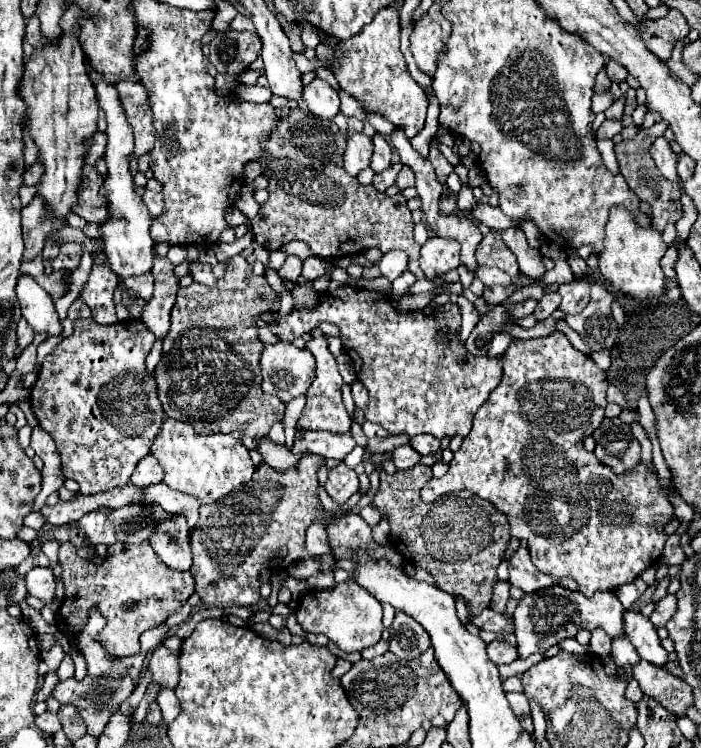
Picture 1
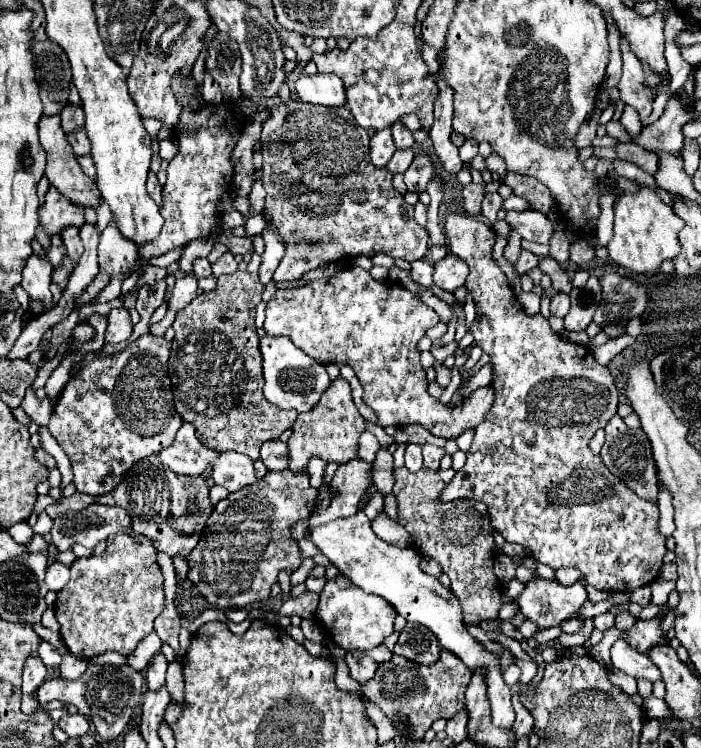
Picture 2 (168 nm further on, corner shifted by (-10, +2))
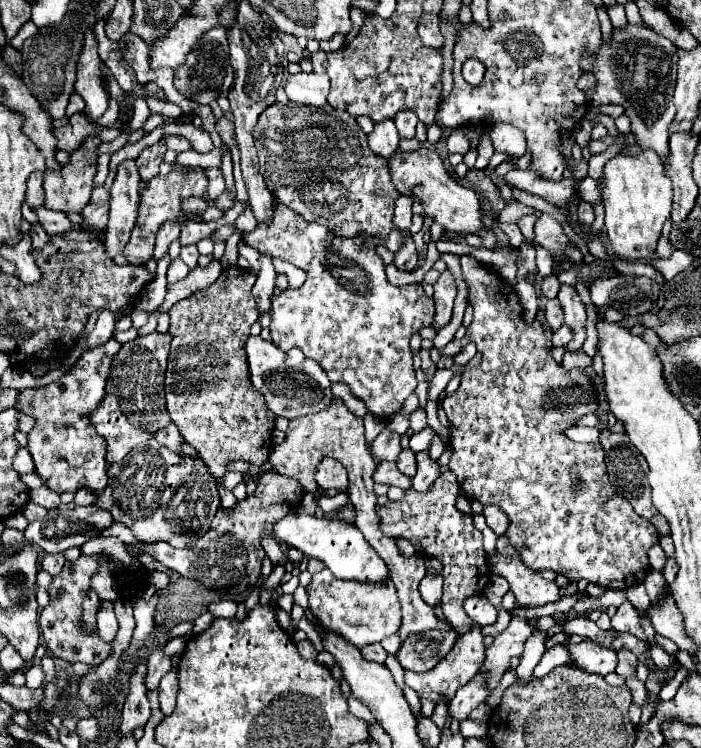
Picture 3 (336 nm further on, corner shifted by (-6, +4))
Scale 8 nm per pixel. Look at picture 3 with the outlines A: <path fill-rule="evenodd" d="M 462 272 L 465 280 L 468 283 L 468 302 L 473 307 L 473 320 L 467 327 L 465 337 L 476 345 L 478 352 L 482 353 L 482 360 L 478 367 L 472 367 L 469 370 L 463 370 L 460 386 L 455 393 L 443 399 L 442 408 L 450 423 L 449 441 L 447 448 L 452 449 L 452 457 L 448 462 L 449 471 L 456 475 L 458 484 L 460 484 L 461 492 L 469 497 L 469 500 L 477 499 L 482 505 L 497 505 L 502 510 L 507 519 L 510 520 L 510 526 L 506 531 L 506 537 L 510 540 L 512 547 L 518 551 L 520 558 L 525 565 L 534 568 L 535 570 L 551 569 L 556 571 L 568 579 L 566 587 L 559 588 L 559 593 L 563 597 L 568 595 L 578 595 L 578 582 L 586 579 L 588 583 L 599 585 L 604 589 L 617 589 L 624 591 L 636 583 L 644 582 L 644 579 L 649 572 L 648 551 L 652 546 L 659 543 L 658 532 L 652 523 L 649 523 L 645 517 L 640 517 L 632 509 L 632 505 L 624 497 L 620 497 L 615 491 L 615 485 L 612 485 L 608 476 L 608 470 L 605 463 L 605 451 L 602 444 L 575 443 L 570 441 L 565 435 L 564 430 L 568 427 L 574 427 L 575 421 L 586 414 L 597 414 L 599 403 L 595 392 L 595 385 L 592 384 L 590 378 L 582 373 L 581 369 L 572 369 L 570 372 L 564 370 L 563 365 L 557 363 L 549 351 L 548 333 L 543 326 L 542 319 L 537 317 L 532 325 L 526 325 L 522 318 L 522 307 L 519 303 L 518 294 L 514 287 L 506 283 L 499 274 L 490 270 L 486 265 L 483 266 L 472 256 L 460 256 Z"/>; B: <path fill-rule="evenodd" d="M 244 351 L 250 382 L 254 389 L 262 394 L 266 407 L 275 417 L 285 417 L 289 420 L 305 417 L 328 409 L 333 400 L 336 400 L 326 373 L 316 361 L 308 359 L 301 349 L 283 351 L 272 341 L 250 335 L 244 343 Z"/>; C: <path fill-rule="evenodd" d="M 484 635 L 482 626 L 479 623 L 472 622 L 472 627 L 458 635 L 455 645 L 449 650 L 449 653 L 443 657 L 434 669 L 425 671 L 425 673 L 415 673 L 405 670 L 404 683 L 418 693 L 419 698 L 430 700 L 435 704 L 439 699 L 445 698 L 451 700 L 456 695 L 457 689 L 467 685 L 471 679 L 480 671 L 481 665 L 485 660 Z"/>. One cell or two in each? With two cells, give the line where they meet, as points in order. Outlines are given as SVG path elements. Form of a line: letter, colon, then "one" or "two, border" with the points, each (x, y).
A: one
B: one
C: one

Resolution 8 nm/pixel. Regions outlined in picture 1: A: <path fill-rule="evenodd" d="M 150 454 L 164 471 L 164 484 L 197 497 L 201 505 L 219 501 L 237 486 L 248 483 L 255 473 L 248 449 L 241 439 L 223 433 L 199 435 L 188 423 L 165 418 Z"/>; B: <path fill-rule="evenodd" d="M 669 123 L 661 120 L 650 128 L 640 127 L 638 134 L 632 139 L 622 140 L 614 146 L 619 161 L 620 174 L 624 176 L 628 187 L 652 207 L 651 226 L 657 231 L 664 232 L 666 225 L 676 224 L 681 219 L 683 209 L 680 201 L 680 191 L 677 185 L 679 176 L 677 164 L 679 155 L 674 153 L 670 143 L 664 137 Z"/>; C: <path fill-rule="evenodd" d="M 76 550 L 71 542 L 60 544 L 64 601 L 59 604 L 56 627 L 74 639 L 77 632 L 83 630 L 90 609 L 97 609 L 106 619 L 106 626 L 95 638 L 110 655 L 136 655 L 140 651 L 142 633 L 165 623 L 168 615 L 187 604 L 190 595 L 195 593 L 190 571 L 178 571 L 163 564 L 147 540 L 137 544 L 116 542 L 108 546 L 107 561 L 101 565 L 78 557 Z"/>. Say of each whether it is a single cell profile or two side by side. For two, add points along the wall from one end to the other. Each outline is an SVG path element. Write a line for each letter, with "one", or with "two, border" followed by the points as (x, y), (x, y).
A: one
B: two, border (663, 136), (658, 136), (651, 143), (648, 149), (649, 155), (659, 171), (676, 183)
C: one

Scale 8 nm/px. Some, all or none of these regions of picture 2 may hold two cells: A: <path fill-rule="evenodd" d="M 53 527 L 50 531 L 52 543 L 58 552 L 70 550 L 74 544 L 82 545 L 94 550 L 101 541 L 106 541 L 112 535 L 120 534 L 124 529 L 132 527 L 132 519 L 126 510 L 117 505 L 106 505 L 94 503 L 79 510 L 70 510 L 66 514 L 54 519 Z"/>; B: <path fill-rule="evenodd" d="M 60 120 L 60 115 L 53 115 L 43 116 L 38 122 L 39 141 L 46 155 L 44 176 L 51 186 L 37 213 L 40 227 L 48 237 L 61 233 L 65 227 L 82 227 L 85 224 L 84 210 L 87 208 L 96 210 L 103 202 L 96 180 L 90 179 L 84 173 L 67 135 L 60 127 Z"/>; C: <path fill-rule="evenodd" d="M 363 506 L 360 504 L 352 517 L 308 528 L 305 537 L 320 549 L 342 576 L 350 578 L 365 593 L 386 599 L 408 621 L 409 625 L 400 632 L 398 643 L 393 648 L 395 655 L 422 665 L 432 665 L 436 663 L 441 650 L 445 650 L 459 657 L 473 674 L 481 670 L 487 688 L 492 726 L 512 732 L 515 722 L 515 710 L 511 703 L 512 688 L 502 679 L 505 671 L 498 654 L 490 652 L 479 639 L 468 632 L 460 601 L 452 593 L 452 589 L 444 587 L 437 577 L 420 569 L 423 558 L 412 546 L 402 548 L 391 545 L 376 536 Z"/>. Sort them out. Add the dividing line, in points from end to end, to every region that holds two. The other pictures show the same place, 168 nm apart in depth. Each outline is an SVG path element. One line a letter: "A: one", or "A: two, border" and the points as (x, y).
A: one
B: two, border (51, 186), (54, 186), (77, 206), (85, 209)
C: two, border (409, 624), (425, 626), (437, 638), (441, 649)

